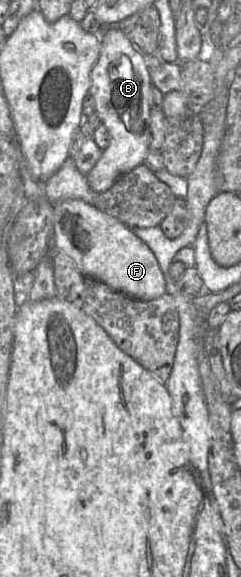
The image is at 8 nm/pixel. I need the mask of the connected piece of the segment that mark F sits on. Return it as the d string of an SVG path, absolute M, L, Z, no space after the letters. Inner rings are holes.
M80 199L56 203L53 210L53 250L68 255L83 275L142 301L166 293L166 282L154 254L132 229Z

